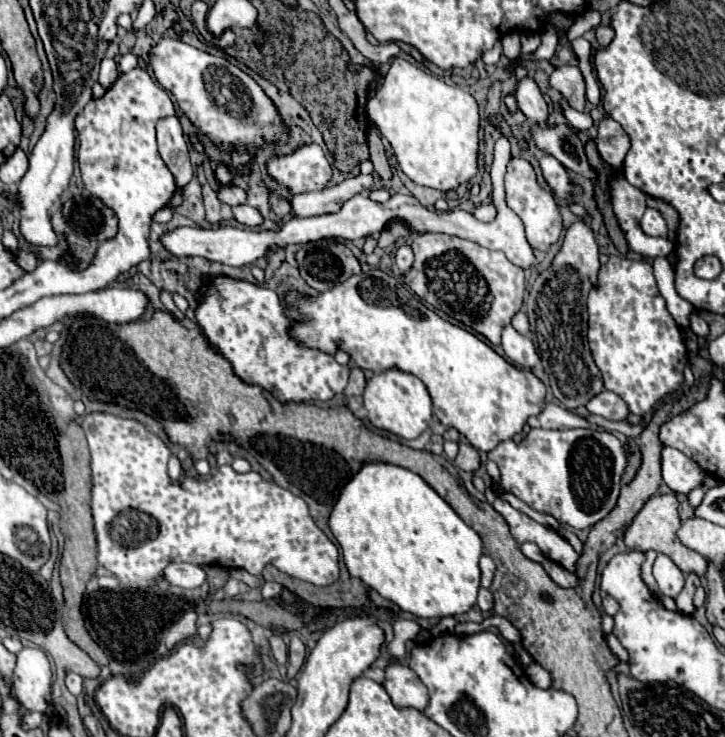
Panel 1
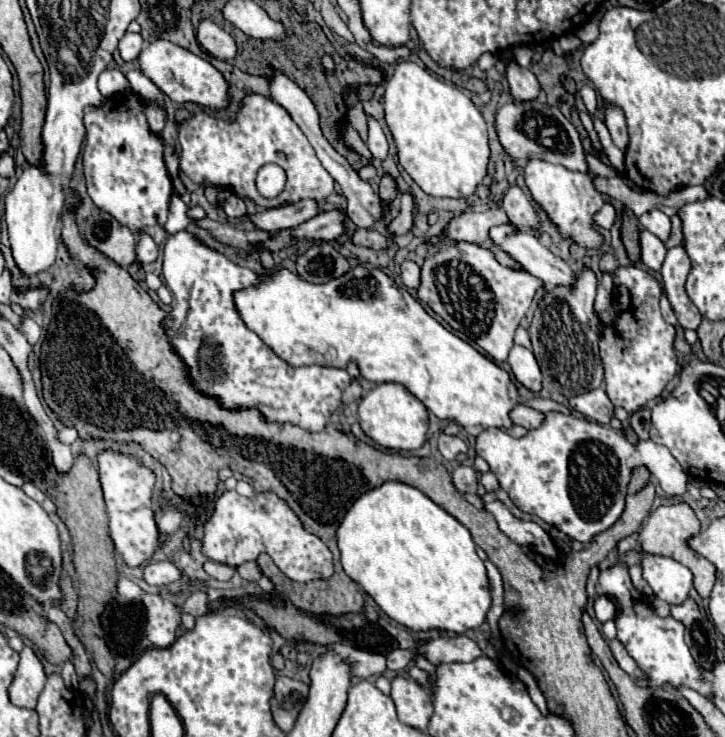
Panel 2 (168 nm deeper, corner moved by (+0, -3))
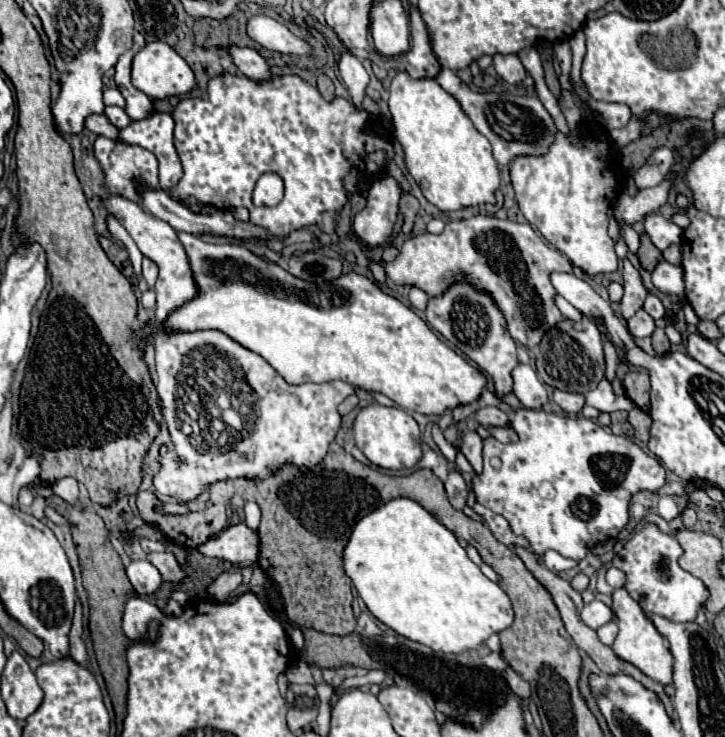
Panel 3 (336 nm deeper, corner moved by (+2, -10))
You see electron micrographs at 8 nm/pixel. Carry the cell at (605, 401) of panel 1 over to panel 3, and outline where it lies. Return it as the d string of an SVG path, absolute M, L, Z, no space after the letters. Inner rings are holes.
M554 391L554 401L556 401L566 413L574 413L574 415L580 415L582 409L584 409L584 405L586 405L584 395L566 393L566 391Z

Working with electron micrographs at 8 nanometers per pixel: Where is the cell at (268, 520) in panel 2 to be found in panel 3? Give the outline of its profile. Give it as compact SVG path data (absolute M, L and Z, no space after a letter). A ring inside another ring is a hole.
M244 521L226 527L220 535L204 543L204 555L228 561L234 569L252 567L258 557L258 531L252 531Z

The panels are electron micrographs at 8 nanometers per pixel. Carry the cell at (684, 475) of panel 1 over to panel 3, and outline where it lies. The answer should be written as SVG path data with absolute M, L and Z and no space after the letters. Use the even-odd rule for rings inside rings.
M522 407L522 409L518 409L518 411L514 413L512 425L516 427L516 433L518 433L518 437L520 437L516 443L500 443L500 441L496 441L494 437L484 439L484 453L482 453L482 455L484 455L484 471L482 471L482 475L476 475L476 477L474 477L472 489L474 489L476 497L478 497L478 503L482 503L484 507L492 509L494 513L504 515L504 517L508 519L512 531L518 533L518 535L524 535L524 537L530 541L532 551L536 551L538 555L542 555L546 549L556 549L558 553L562 553L564 557L570 557L570 559L574 559L574 561L584 559L584 557L592 551L592 547L594 547L596 543L602 543L602 541L606 541L606 539L612 539L612 537L616 537L616 535L622 531L622 527L628 523L628 501L630 501L630 497L632 497L634 493L638 493L638 491L642 491L642 489L658 491L658 489L664 487L664 483L666 483L666 469L664 469L664 465L662 465L652 453L642 451L636 443L632 443L632 441L626 439L624 435L622 435L622 437L612 435L608 429L600 427L600 425L598 425L596 421L592 421L592 419L586 419L586 417L564 417L564 415L558 415L558 413L544 411L544 409L524 409L524 407ZM492 457L498 457L498 459L502 461L498 469L492 467L492 463L490 463Z

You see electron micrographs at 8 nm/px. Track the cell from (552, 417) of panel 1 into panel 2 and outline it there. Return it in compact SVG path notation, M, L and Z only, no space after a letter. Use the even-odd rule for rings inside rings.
M516 404L512 410L510 410L510 420L518 426L524 426L526 430L532 430L532 428L538 428L538 424L542 424L542 412L536 412L528 406L522 406L522 404Z

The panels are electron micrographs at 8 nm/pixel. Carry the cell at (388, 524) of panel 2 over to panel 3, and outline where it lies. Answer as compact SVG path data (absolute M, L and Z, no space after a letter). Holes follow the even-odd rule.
M408 497L390 499L354 525L344 547L344 571L376 619L398 635L428 645L434 651L460 653L464 649L476 649L486 643L492 633L504 631L514 621L510 599L502 587L492 583L480 567L470 561L466 549L450 529Z

